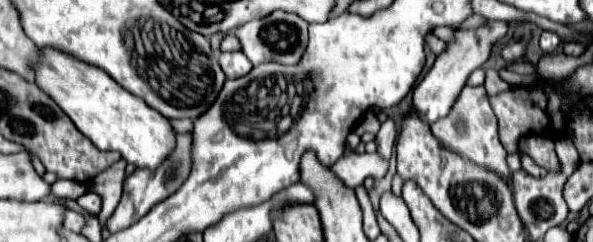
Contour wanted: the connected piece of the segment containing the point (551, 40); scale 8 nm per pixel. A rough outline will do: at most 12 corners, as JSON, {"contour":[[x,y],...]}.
{"contour":[[543,31],[541,49],[555,53],[561,39],[553,31]]}

